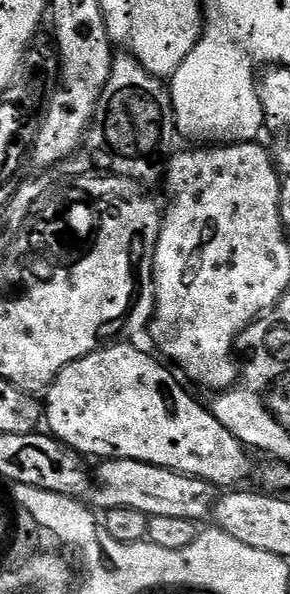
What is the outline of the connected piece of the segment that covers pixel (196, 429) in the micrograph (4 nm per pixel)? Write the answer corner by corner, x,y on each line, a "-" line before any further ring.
112,344
95,350
81,360
70,362
54,378
45,390
46,429
66,446
71,446
84,456
92,454
95,460
128,458
148,462
154,466
163,466
166,470
176,470
179,474
203,478
219,488
235,488
246,483
243,481
251,472
246,463
248,451
243,443
236,440
211,415
204,403
202,406
186,390
188,387
154,353
146,354
135,346
123,345
127,344

